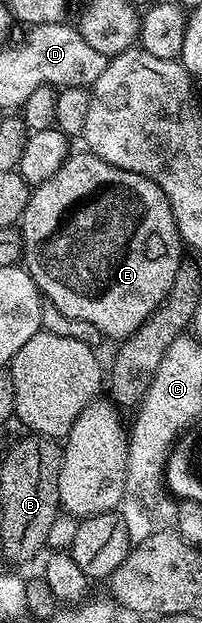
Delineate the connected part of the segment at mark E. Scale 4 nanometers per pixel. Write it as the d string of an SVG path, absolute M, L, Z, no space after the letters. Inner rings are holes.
M90 152L82 153L72 153L63 161L61 168L57 168L57 172L49 176L49 180L45 180L40 186L32 189L31 199L27 202L25 212L17 223L19 237L23 243L21 262L31 279L37 284L39 293L46 301L52 302L58 310L65 312L65 316L73 316L77 320L89 320L89 324L93 324L108 339L124 340L166 299L170 288L174 286L174 277L180 270L179 257L185 254L185 247L180 239L169 200L165 192L161 192L161 188L153 184L153 180L117 168Z

